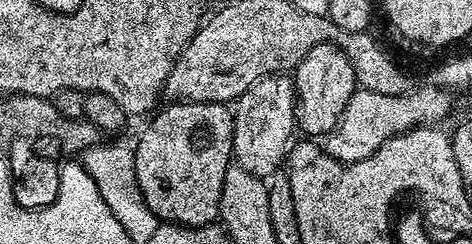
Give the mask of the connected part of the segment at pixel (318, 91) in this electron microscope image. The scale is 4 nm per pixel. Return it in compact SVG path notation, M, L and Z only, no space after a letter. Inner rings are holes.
M332 42L318 44L318 48L310 48L310 52L306 52L304 59L296 65L294 81L296 125L301 135L312 140L326 136L335 128L346 104L350 104L350 96L354 96L358 88L350 60L346 60L346 56Z

